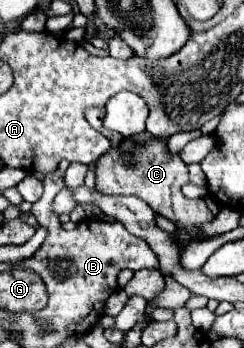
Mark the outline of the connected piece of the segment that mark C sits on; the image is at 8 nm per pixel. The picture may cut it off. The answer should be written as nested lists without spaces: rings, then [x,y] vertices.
[[[89,107],[85,109],[85,117],[87,121],[101,131],[103,135],[109,137],[111,141],[111,149],[97,159],[95,165],[95,175],[97,175],[97,189],[101,189],[103,195],[135,195],[143,201],[147,201],[153,211],[169,221],[173,221],[181,233],[179,237],[185,237],[185,233],[195,227],[195,225],[203,225],[209,223],[213,219],[211,211],[207,209],[207,205],[203,201],[191,201],[181,193],[181,187],[189,181],[189,173],[187,173],[187,165],[181,161],[179,155],[171,155],[167,149],[167,143],[163,139],[145,139],[145,141],[137,141],[135,143],[135,151],[133,151],[133,167],[127,167],[121,161],[121,143],[125,141],[125,137],[121,137],[121,133],[109,131],[103,127],[103,119],[105,119],[105,109],[103,107]]]

